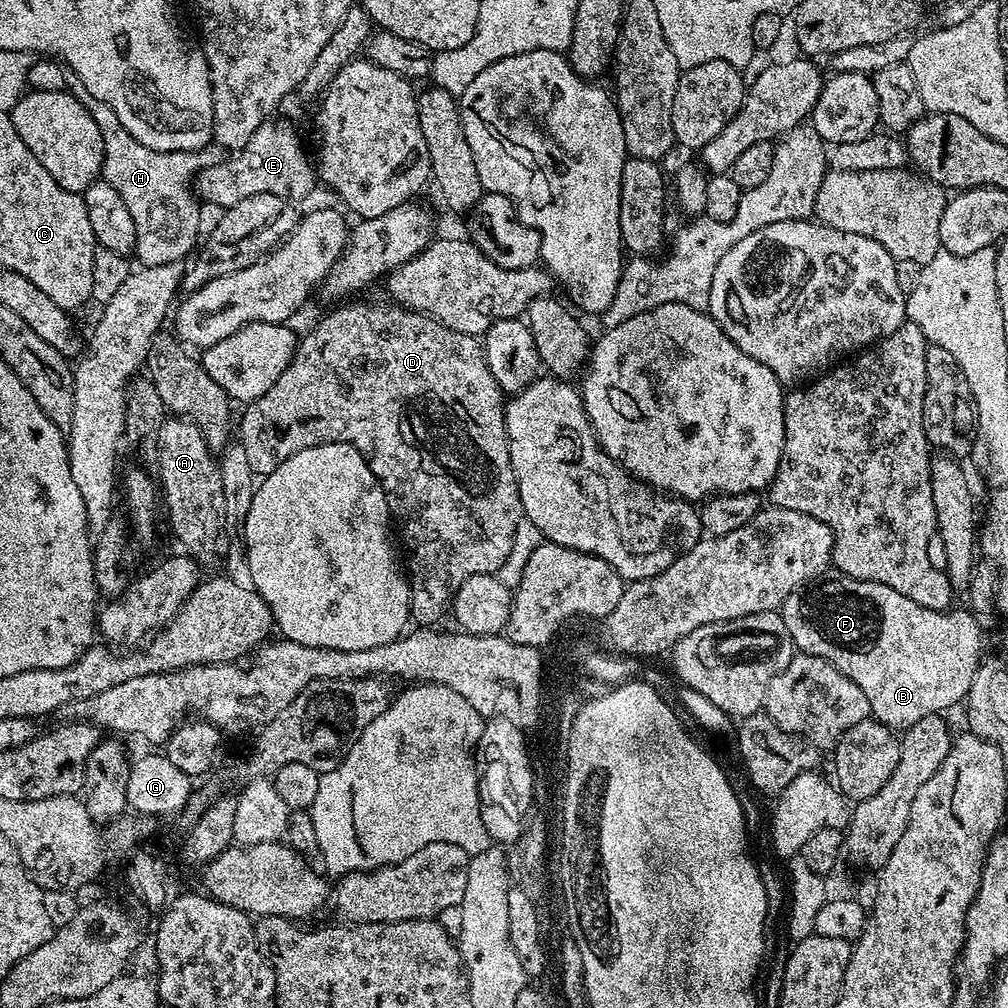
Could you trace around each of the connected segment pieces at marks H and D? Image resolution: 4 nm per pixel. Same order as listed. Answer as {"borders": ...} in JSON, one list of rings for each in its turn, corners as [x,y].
{"borders":[[[[73,79],[70,91],[73,96],[79,98],[82,106],[86,106],[86,110],[90,110],[90,118],[94,118],[94,122],[98,122],[98,130],[102,130],[104,164],[100,167],[100,176],[106,182],[110,182],[110,186],[114,186],[114,190],[118,190],[122,202],[126,202],[131,216],[134,217],[135,259],[140,259],[139,263],[143,267],[162,266],[164,263],[183,261],[184,255],[188,251],[189,255],[197,247],[198,237],[201,235],[199,208],[201,205],[190,185],[201,168],[214,166],[215,163],[221,163],[226,159],[225,148],[221,144],[213,142],[200,149],[199,152],[155,152],[150,150],[150,146],[142,146],[142,142],[138,142],[138,138],[131,136],[126,130],[126,126],[122,126],[122,122],[118,122],[118,114],[114,114],[112,107],[106,102],[98,102],[98,98],[94,98],[94,94],[90,94],[90,90],[86,90],[86,86],[82,86],[82,82]]],[[[344,302],[344,305],[342,305],[342,306],[341,306],[341,308],[336,308],[336,309],[334,309],[334,310],[333,310],[333,312],[328,312],[328,313],[326,313],[326,314],[325,314],[325,316],[324,316],[324,317],[322,317],[322,318],[321,318],[321,320],[320,320],[320,321],[318,321],[318,322],[317,322],[317,324],[316,324],[316,325],[314,325],[314,326],[313,326],[313,328],[312,328],[312,329],[310,329],[310,330],[309,330],[309,332],[308,332],[308,333],[306,333],[306,334],[305,334],[305,336],[303,336],[303,335],[301,335],[301,336],[300,336],[300,337],[299,337],[299,340],[298,340],[298,343],[297,343],[297,345],[296,345],[296,353],[295,353],[295,354],[294,354],[294,355],[293,355],[293,356],[292,356],[292,361],[291,361],[291,362],[290,362],[290,363],[289,363],[289,364],[288,364],[288,365],[287,365],[287,366],[286,366],[286,370],[282,370],[282,374],[278,374],[278,382],[274,382],[274,386],[270,386],[270,390],[266,390],[266,394],[262,394],[262,395],[261,395],[261,396],[260,396],[260,397],[259,397],[259,398],[257,398],[257,400],[254,400],[254,401],[251,401],[251,403],[249,403],[249,404],[248,404],[248,405],[247,405],[247,407],[245,407],[245,408],[248,408],[248,409],[246,409],[246,410],[245,410],[245,412],[244,412],[244,417],[242,417],[242,418],[241,418],[241,420],[240,420],[240,417],[239,417],[239,420],[238,420],[238,441],[239,441],[239,442],[240,442],[240,443],[241,443],[241,444],[242,444],[242,447],[243,447],[243,449],[245,449],[245,450],[246,450],[246,455],[247,455],[247,461],[248,461],[248,462],[250,462],[250,470],[251,470],[251,471],[252,471],[252,473],[254,473],[254,474],[255,474],[255,475],[256,475],[256,476],[257,476],[257,477],[260,477],[260,478],[263,478],[263,477],[266,477],[266,476],[269,476],[269,475],[270,475],[270,473],[272,473],[272,472],[273,472],[273,471],[274,471],[274,470],[278,470],[278,466],[282,466],[282,462],[286,462],[286,458],[290,458],[290,457],[291,457],[291,456],[293,456],[293,455],[294,455],[294,454],[298,454],[298,453],[299,453],[299,452],[301,452],[301,451],[302,451],[302,450],[306,450],[306,449],[307,449],[307,448],[313,448],[313,447],[314,447],[314,446],[318,446],[318,445],[319,445],[319,444],[349,444],[349,445],[350,445],[350,446],[354,446],[354,447],[355,447],[355,448],[356,448],[356,449],[357,449],[357,450],[358,450],[358,451],[360,451],[360,453],[362,453],[362,454],[363,454],[363,456],[366,456],[366,457],[368,457],[368,465],[369,465],[369,466],[370,466],[370,470],[371,470],[371,471],[372,471],[372,472],[373,472],[373,474],[375,474],[375,475],[376,475],[376,481],[377,481],[377,482],[378,482],[378,483],[380,483],[380,485],[381,485],[381,486],[382,486],[382,490],[383,490],[383,491],[384,491],[384,496],[385,496],[385,497],[386,497],[386,499],[387,499],[387,500],[388,500],[388,511],[389,511],[389,513],[390,513],[390,516],[391,516],[391,519],[392,519],[392,520],[393,520],[393,521],[394,521],[394,524],[395,524],[395,527],[396,527],[396,524],[397,524],[397,526],[398,526],[398,527],[400,527],[400,540],[401,540],[401,542],[402,542],[402,543],[404,543],[404,548],[405,548],[405,550],[406,550],[406,551],[408,551],[408,568],[407,568],[407,564],[406,564],[406,579],[407,579],[407,581],[408,581],[408,587],[409,587],[409,590],[408,590],[408,610],[409,610],[409,613],[410,613],[410,620],[411,620],[411,623],[412,623],[412,624],[413,624],[413,625],[416,625],[416,626],[436,626],[436,625],[439,625],[439,624],[440,624],[440,623],[441,623],[441,622],[440,622],[440,621],[439,621],[439,620],[440,620],[440,619],[442,619],[442,618],[443,618],[443,616],[446,616],[446,613],[447,613],[447,612],[448,612],[448,611],[449,611],[449,609],[451,609],[451,607],[452,607],[452,599],[453,599],[453,598],[454,598],[454,594],[455,594],[455,593],[456,593],[456,591],[457,591],[457,590],[458,590],[458,586],[462,586],[462,582],[466,582],[466,578],[474,578],[474,574],[486,574],[486,573],[487,573],[487,572],[490,572],[490,573],[493,573],[493,574],[496,574],[496,573],[499,573],[499,571],[500,571],[500,567],[501,567],[501,566],[503,566],[503,564],[504,564],[504,563],[505,563],[505,562],[506,562],[506,558],[507,558],[507,557],[508,557],[508,555],[509,555],[509,554],[510,554],[510,546],[512,546],[512,545],[513,545],[513,544],[514,544],[514,530],[518,530],[518,522],[519,522],[519,521],[520,521],[520,520],[521,520],[521,519],[522,519],[522,517],[523,517],[523,514],[524,514],[524,507],[523,507],[523,506],[522,506],[522,498],[521,498],[521,497],[520,497],[520,495],[519,495],[519,494],[518,494],[518,482],[517,482],[517,481],[516,481],[516,475],[515,475],[515,474],[514,474],[514,470],[513,470],[513,469],[512,469],[512,465],[511,465],[511,464],[510,464],[510,454],[509,454],[509,453],[508,453],[508,435],[507,435],[507,434],[506,434],[506,426],[505,426],[505,425],[504,425],[504,405],[505,405],[505,403],[506,403],[506,396],[505,396],[505,393],[503,393],[503,392],[501,392],[501,391],[500,391],[500,387],[499,387],[499,386],[498,386],[498,382],[497,382],[497,381],[496,381],[496,379],[495,379],[495,378],[494,378],[494,374],[490,374],[490,368],[489,368],[489,367],[488,367],[488,366],[486,366],[486,358],[485,358],[485,357],[484,357],[484,349],[483,349],[483,347],[482,347],[482,344],[481,344],[481,341],[480,341],[480,340],[479,340],[479,339],[477,339],[477,337],[475,337],[475,336],[467,336],[467,335],[466,335],[466,334],[458,334],[458,330],[450,330],[450,329],[449,329],[449,328],[447,328],[447,327],[446,327],[446,326],[442,326],[442,325],[441,325],[441,324],[440,324],[440,323],[439,323],[439,322],[438,322],[438,321],[436,321],[436,320],[435,320],[435,319],[434,319],[434,318],[430,318],[430,317],[429,317],[429,316],[423,316],[423,314],[422,314],[422,313],[421,313],[421,312],[414,312],[414,311],[412,311],[412,309],[410,309],[410,308],[403,308],[403,307],[402,307],[402,306],[401,306],[401,305],[400,305],[400,304],[398,304],[398,303],[395,303],[395,302],[387,302],[387,303],[388,303],[388,304],[346,304],[346,303],[350,303],[350,302]]]]}

